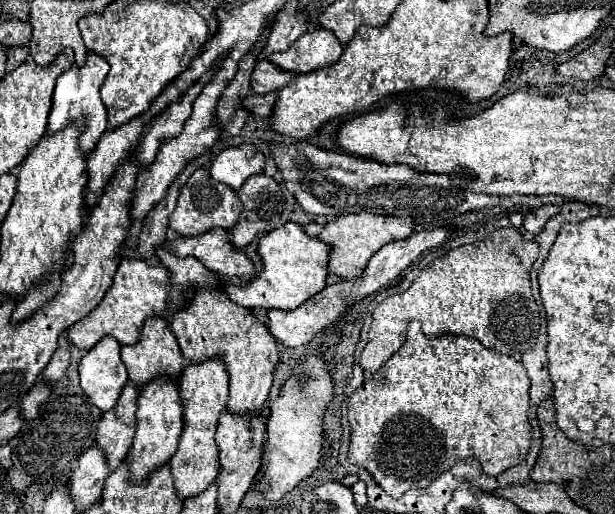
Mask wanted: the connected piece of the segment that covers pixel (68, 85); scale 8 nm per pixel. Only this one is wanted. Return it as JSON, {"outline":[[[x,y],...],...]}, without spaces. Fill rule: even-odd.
{"outline":[[[88,53],[86,57],[86,65],[84,67],[76,67],[72,65],[66,73],[62,73],[56,81],[56,89],[54,89],[54,105],[48,117],[48,127],[46,133],[58,133],[62,131],[66,125],[70,125],[72,121],[80,121],[84,123],[84,129],[78,135],[78,149],[82,155],[88,155],[96,141],[100,139],[100,135],[106,131],[108,123],[106,123],[106,107],[100,101],[100,85],[104,83],[106,75],[110,71],[110,65],[96,53]]]}

